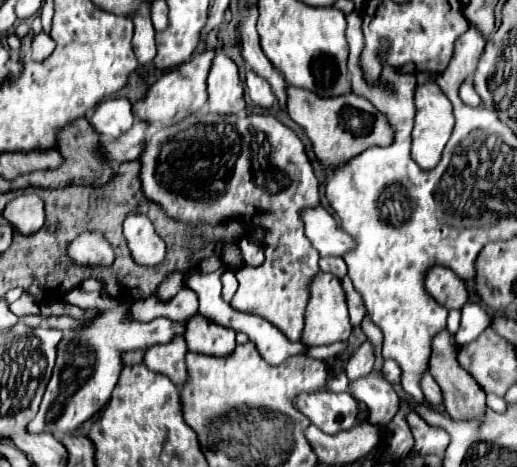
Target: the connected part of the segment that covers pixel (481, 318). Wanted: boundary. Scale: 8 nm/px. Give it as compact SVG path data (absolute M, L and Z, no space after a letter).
M468 302L462 308L462 324L460 324L458 334L454 336L456 344L462 346L462 344L468 344L468 342L476 340L490 324L492 324L490 312L478 302Z

